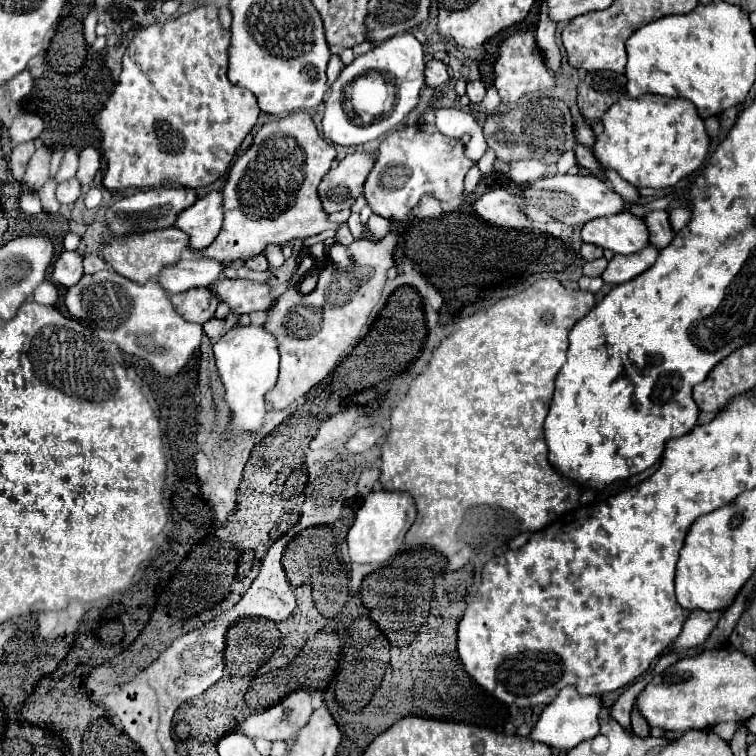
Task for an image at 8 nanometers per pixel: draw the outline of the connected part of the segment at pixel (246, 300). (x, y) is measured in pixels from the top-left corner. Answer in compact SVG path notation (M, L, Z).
M223 279L217 287L211 287L213 293L229 303L235 313L251 313L251 311L269 311L275 303L271 297L271 287L267 283L251 283L251 281L231 281Z

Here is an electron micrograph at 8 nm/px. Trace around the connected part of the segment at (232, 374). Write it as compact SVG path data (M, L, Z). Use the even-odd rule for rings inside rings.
M237 325L229 329L213 345L213 351L217 359L217 369L221 373L221 381L225 385L225 401L229 403L229 409L233 413L231 429L247 433L257 431L263 425L265 417L265 393L277 381L277 369L279 369L277 339L265 327Z

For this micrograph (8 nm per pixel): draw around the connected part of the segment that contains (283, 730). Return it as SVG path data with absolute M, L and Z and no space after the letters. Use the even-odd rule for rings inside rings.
M299 689L287 695L281 703L247 717L239 725L239 731L243 731L253 739L265 737L269 741L277 741L277 739L287 741L297 735L303 723L309 721L311 713L313 713L311 695Z

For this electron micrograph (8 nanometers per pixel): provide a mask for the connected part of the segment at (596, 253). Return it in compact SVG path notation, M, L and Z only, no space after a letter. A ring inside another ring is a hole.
M583 243L581 247L581 255L585 261L593 261L593 259L599 259L603 257L603 249L599 245L589 245L589 243Z

